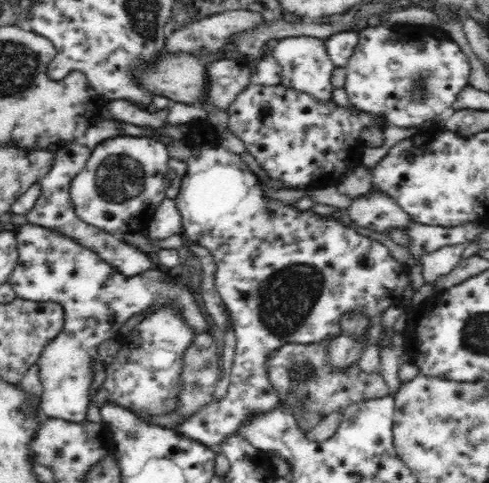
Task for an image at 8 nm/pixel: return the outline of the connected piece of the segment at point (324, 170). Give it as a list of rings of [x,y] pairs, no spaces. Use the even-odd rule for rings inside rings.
[[[250,84],[244,92],[236,96],[228,110],[229,131],[238,137],[246,146],[248,154],[252,154],[256,162],[274,180],[282,180],[288,186],[308,186],[314,182],[326,182],[326,176],[340,176],[338,154],[340,146],[346,146],[346,154],[354,152],[356,140],[365,132],[365,129],[384,130],[388,122],[372,113],[359,113],[355,110],[343,108],[335,102],[320,104],[312,96],[293,91],[278,85]]]

